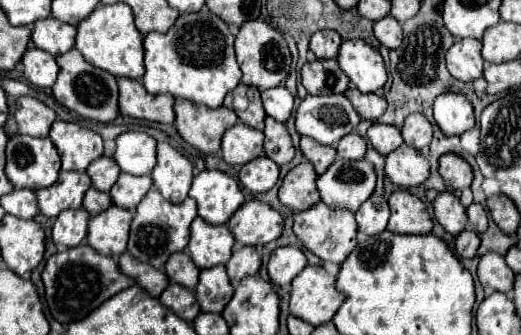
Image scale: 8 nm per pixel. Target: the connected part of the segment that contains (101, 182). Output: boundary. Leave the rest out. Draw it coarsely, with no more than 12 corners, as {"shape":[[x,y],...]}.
{"shape":[[101,156],[87,168],[93,188],[109,192],[121,170]]}

